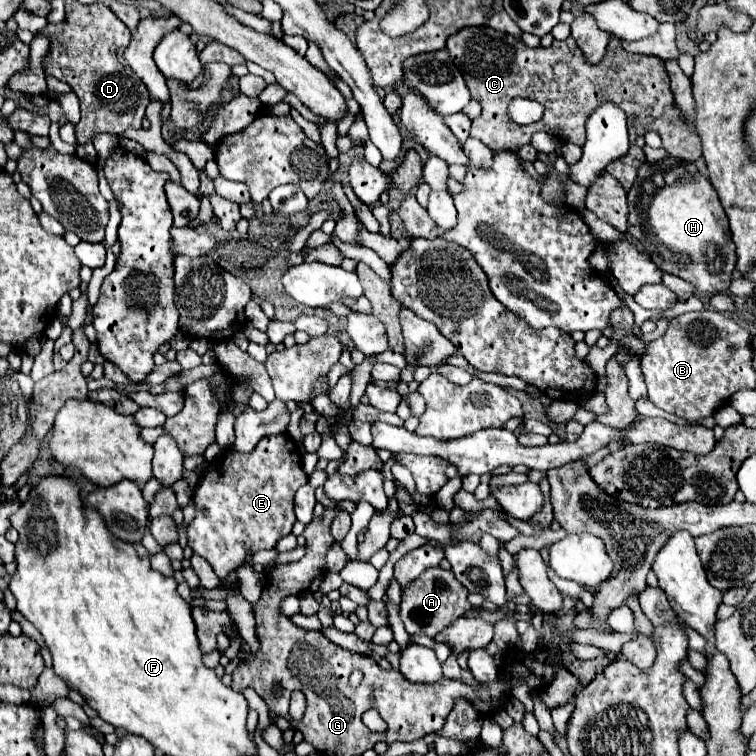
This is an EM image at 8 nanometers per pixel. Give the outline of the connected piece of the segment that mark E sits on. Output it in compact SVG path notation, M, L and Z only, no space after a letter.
M289 434L265 436L249 454L227 450L223 460L205 470L195 488L197 516L187 528L189 546L211 564L219 580L225 580L243 562L243 546L251 552L271 550L279 538L291 532L297 520L293 498L305 484L307 474L301 468L297 444Z

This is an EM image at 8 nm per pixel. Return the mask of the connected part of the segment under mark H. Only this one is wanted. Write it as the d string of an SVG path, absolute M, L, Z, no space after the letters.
M667 156L655 164L643 164L639 168L637 180L627 192L629 202L629 236L641 242L641 248L649 258L667 274L675 274L697 288L697 296L727 292L735 268L735 244L729 234L727 214L709 182L709 178L697 168L695 162Z

